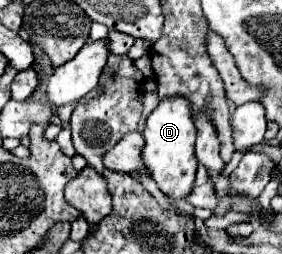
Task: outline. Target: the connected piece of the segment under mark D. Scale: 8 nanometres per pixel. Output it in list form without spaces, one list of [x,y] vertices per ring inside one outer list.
[[[183,96],[163,98],[147,118],[147,124],[143,130],[143,138],[145,138],[143,162],[151,178],[157,182],[159,190],[173,200],[185,200],[193,190],[195,170],[197,170],[197,158],[193,152],[195,134],[197,134],[197,128],[193,124],[193,108],[189,100]]]

